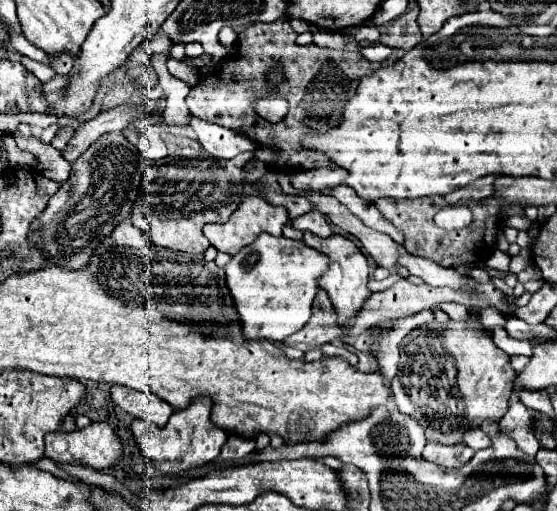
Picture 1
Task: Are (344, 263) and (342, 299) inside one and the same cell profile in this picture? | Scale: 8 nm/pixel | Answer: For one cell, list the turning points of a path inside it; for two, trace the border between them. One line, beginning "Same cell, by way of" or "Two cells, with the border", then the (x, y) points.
Same cell, by way of (346, 294)

